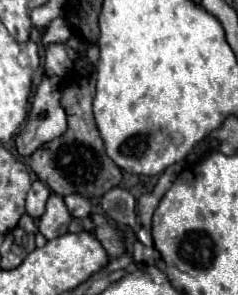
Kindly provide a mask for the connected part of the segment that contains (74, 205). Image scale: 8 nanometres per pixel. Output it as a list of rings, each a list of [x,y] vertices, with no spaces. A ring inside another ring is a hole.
[[[71,194],[65,198],[67,200],[67,208],[71,210],[73,218],[85,218],[91,214],[91,200],[79,194]]]

